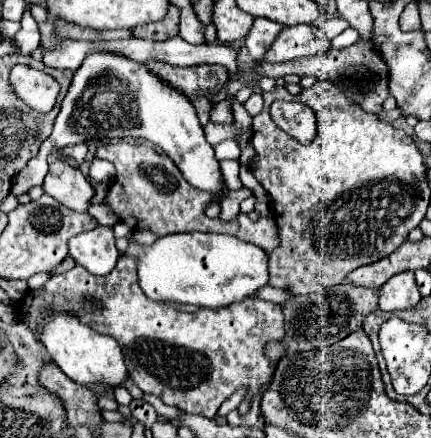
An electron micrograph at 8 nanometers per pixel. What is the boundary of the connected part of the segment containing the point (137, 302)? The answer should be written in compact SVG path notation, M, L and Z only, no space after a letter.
M122 255L112 273L104 277L90 275L86 269L76 265L74 269L50 277L40 289L28 291L28 295L20 301L20 311L24 315L24 323L36 333L36 317L44 305L54 305L56 309L74 311L84 323L88 323L94 331L106 333L114 337L124 353L128 373L134 383L144 391L160 397L166 405L174 405L182 411L214 417L222 401L226 401L232 393L242 387L248 387L246 401L252 403L254 397L262 391L262 387L270 381L274 373L272 361L266 357L266 345L270 341L282 343L284 339L284 315L280 305L262 301L262 299L244 299L238 305L224 309L198 309L192 313L174 311L168 305L152 301L144 297L138 281L136 281L136 259L132 255Z

